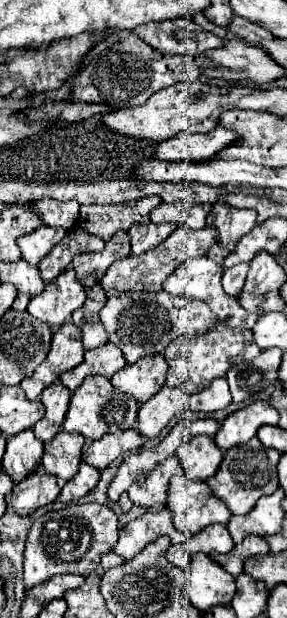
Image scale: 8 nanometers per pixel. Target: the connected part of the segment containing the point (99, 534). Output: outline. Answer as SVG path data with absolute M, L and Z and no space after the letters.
M69 504L35 520L25 544L25 588L47 582L57 574L89 576L99 566L99 556L113 550L119 538L117 522L117 514L103 504Z

